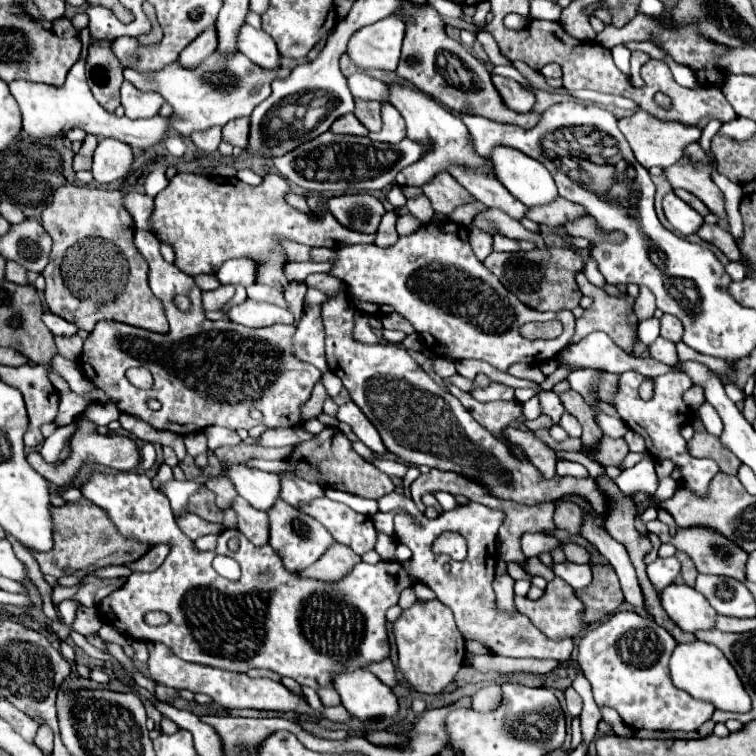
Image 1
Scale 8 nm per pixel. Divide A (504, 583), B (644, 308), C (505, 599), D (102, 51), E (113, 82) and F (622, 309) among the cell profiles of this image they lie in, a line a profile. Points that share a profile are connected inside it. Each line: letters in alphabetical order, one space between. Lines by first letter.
A C
B
D E
F

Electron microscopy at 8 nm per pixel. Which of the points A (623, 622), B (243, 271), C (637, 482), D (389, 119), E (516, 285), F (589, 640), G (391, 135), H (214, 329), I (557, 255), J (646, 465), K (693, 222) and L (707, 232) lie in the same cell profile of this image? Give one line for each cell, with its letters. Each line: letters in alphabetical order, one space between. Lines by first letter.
A F
B
C J
D G
E I
H
K
L

